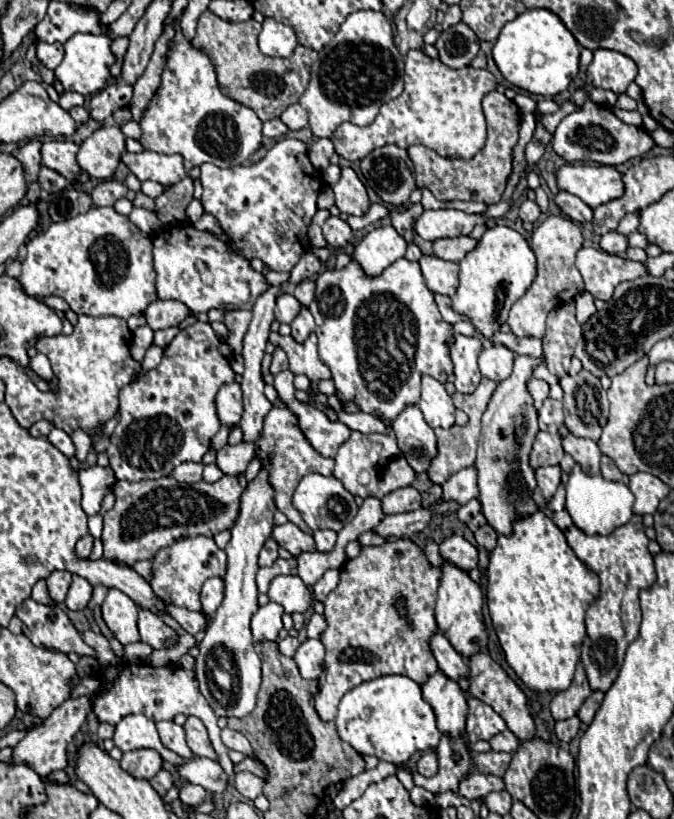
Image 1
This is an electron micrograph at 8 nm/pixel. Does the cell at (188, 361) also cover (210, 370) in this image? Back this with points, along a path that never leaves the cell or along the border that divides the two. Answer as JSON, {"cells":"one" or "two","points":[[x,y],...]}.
{"cells":"one","points":[[207,373]]}

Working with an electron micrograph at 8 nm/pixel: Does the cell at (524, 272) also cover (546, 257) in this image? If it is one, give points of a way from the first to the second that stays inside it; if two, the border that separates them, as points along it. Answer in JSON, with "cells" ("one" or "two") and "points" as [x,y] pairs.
{"cells":"two","points":[[507,323],[507,318],[513,304],[525,295],[525,292],[531,287],[537,275],[537,257],[535,252],[531,250],[529,241]]}

